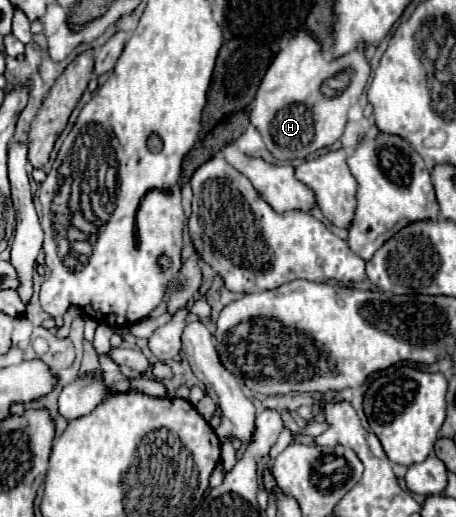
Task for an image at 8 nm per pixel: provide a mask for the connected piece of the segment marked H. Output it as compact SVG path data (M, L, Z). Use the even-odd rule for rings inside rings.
M298 30L291 39L288 40L288 35L285 35L280 40L278 55L274 57L272 65L268 67L268 71L258 87L258 93L254 97L250 121L254 127L258 127L262 139L266 143L266 149L278 161L288 161L294 157L306 159L314 151L332 145L342 135L346 121L348 121L348 109L360 99L368 77L370 77L370 59L366 55L364 45L358 45L354 51L350 51L342 57L326 59L318 39L314 39L314 35L310 35L310 31Z

